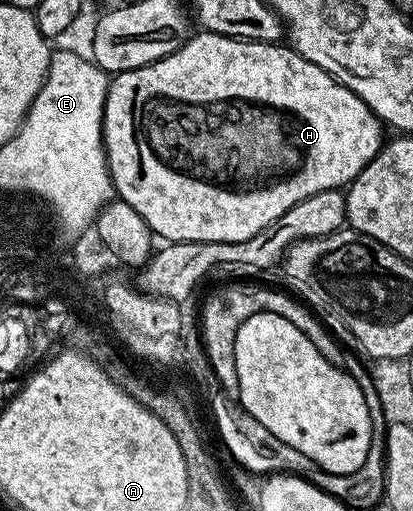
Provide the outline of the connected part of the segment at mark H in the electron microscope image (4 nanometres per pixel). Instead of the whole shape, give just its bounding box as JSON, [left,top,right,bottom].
[104,30,382,243]

